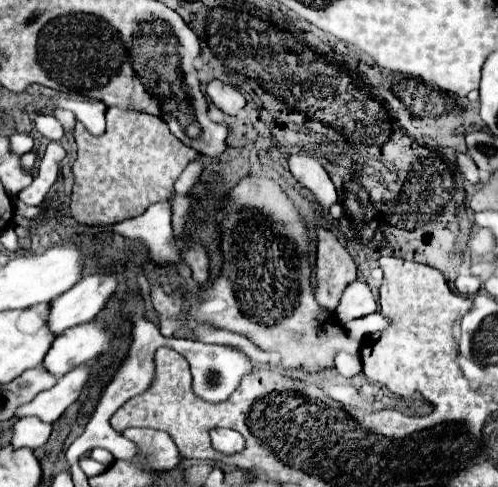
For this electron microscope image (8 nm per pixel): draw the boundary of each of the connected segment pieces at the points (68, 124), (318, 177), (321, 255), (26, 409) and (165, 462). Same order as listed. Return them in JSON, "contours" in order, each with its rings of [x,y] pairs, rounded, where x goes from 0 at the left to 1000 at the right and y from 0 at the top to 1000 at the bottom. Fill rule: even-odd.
{"contours":[[[[110,224],[110,228],[106,228],[106,236],[127,253],[131,273],[135,273],[135,277],[143,277],[147,257],[151,257],[151,236],[147,236],[143,228],[135,228],[135,224]]],[[[588,314],[580,318],[580,347],[588,363],[633,400],[633,413],[645,425],[661,429],[677,413],[677,392],[637,326],[620,322],[616,314]]],[[[637,462],[637,532],[633,532],[633,618],[673,639],[685,602],[717,569],[717,546],[697,511],[649,462]]],[[[175,749],[151,754],[135,770],[127,770],[102,799],[78,807],[62,828],[50,828],[30,844],[30,860],[42,856],[78,856],[90,869],[106,869],[122,856],[122,848],[159,815],[167,791],[175,786],[179,758]]],[[[259,877],[247,885],[251,897],[267,901],[287,930],[299,930],[307,938],[307,951],[325,967],[345,967],[351,955],[363,947],[363,934],[347,910],[347,901],[315,881],[271,881]]]]}

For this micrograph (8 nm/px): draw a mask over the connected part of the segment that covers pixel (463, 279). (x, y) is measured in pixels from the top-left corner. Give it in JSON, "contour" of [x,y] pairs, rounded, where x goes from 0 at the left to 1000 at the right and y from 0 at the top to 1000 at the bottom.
{"contour":[[[930,561],[930,565],[922,565],[922,569],[914,573],[914,593],[918,593],[926,606],[950,610],[950,606],[966,593],[966,573]]]}

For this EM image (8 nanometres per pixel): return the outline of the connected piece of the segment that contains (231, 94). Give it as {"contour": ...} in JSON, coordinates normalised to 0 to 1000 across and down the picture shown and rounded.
{"contour":[[[436,162],[416,175],[416,195],[432,211],[432,220],[440,220],[456,236],[476,236],[492,220],[492,199],[472,179],[452,175]]]}

